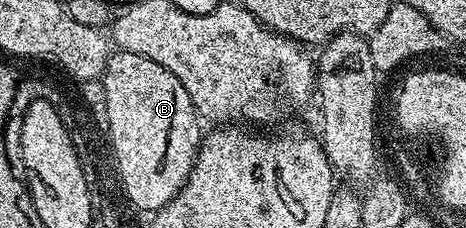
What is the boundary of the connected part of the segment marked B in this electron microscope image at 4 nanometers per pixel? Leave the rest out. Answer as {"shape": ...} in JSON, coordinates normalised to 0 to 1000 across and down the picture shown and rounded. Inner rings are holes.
{"shape":[[[249,224],[234,246],[232,294],[219,325],[219,412],[223,487],[240,518],[242,596],[277,846],[309,899],[348,912],[365,890],[365,873],[373,873],[373,855],[382,855],[399,803],[433,614],[433,531],[408,417],[399,417],[399,382],[391,382],[391,364],[365,311],[356,311],[348,276],[330,276],[330,259],[313,241]]]}

